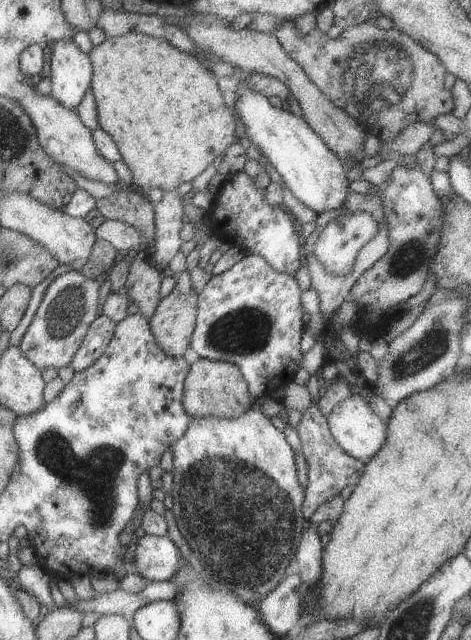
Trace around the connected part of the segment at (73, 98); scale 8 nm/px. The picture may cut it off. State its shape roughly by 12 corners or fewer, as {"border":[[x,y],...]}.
{"border":[[73,38],[53,42],[50,95],[76,108],[94,76]]}

